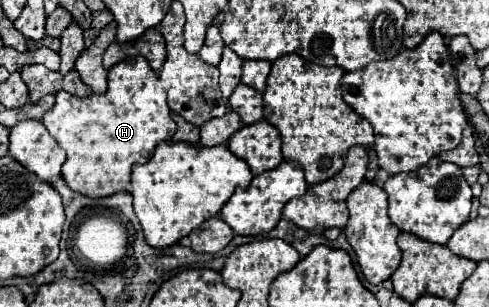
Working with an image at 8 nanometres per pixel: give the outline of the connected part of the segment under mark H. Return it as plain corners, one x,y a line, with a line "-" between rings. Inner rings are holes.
126,58
110,68
108,92
90,94
86,98
68,92
56,94
56,104
42,116
42,124
66,152
62,178
84,196
102,198
124,192
130,184
134,164
146,162
154,148
176,132
156,72
144,58

